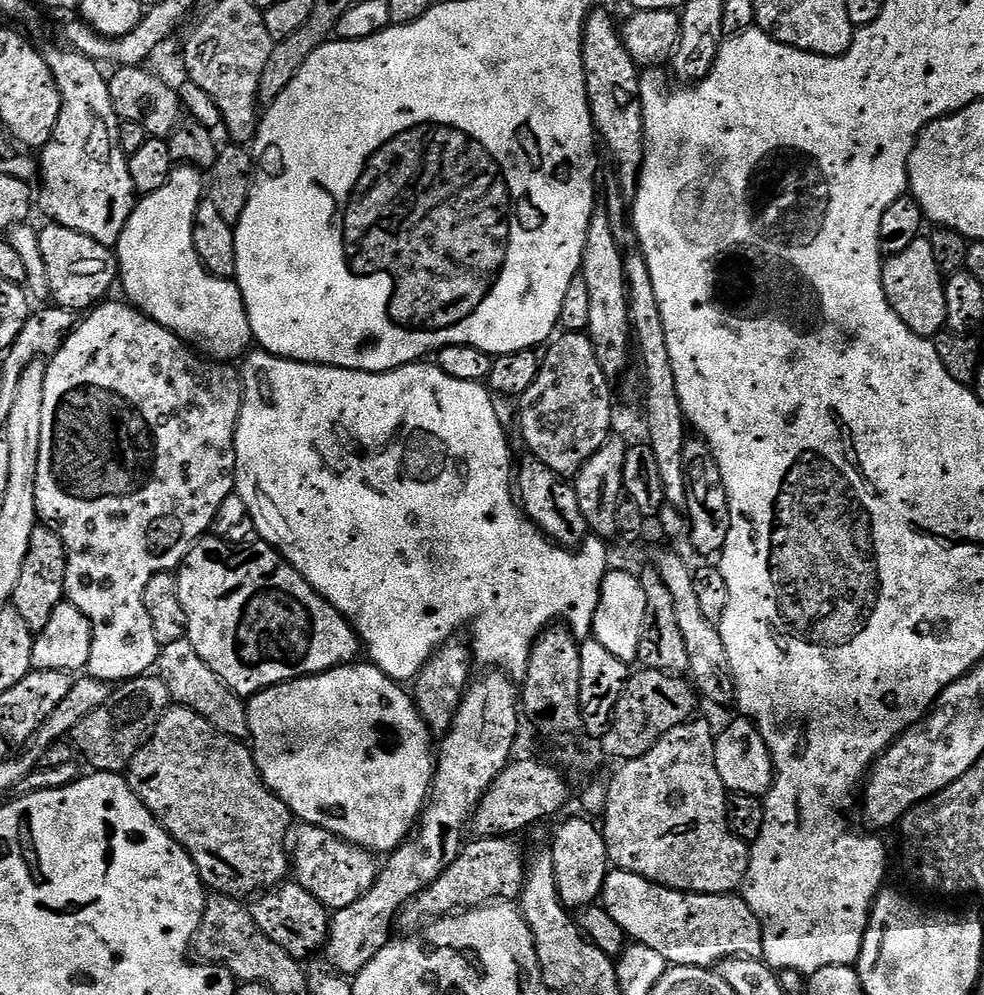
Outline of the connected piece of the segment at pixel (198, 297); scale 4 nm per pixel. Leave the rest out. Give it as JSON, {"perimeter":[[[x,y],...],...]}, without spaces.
{"perimeter":[[[170,177],[161,189],[137,201],[136,208],[127,220],[114,248],[118,280],[124,288],[127,301],[144,315],[174,332],[186,344],[207,357],[218,362],[232,362],[235,361],[234,358],[240,355],[243,357],[249,351],[254,337],[240,288],[235,281],[215,276],[205,270],[204,263],[194,249],[193,222],[197,216],[197,208],[204,198],[203,186],[202,178]]]}

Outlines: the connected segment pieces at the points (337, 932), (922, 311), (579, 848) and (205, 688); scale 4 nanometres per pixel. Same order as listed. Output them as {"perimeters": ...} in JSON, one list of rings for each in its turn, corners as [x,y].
{"perimeters":[[[[488,670],[485,671],[485,676],[479,680],[479,678],[473,679],[468,685],[468,690],[465,692],[462,702],[458,706],[458,714],[454,718],[454,722],[449,726],[448,731],[444,733],[442,737],[442,743],[439,745],[438,755],[434,760],[434,771],[432,774],[432,791],[428,794],[428,802],[424,806],[424,811],[421,812],[419,821],[415,828],[408,837],[405,838],[400,845],[396,847],[394,851],[387,857],[388,861],[383,861],[380,872],[376,876],[374,886],[370,886],[370,890],[366,890],[366,894],[362,894],[362,898],[358,898],[358,902],[354,902],[350,906],[346,906],[342,910],[332,912],[328,922],[328,938],[326,941],[326,960],[328,964],[332,966],[337,972],[343,977],[355,978],[366,966],[370,966],[370,962],[378,954],[378,950],[382,950],[388,945],[389,940],[393,939],[394,932],[392,927],[395,929],[398,924],[398,917],[402,909],[407,906],[412,899],[416,897],[422,890],[426,890],[437,880],[441,874],[448,868],[449,864],[454,862],[454,858],[458,858],[458,854],[464,849],[466,843],[466,835],[464,836],[464,824],[466,825],[471,821],[477,806],[480,804],[480,800],[486,794],[486,790],[490,790],[490,786],[494,782],[494,778],[498,778],[498,774],[502,774],[502,770],[508,763],[513,759],[514,753],[512,753],[512,747],[516,744],[516,735],[520,732],[520,720],[522,721],[521,713],[518,711],[518,688],[514,685],[513,677],[509,676],[507,672],[503,670]]],[[[921,238],[910,242],[902,254],[887,257],[883,266],[882,286],[894,314],[898,314],[898,318],[902,318],[902,322],[906,322],[906,326],[910,326],[910,330],[919,336],[935,338],[939,332],[945,331],[948,323],[944,293],[946,276],[934,260],[930,240]]],[[[568,820],[556,832],[550,845],[558,894],[565,908],[584,910],[601,899],[604,883],[610,871],[610,861],[604,833],[588,820]]],[[[187,638],[178,642],[170,642],[163,645],[158,661],[158,676],[164,680],[166,686],[174,690],[174,700],[179,707],[194,710],[210,726],[217,728],[222,734],[226,734],[232,740],[241,742],[249,739],[248,710],[245,701],[232,691],[202,658],[198,658],[198,650],[194,650],[192,643]]]]}

